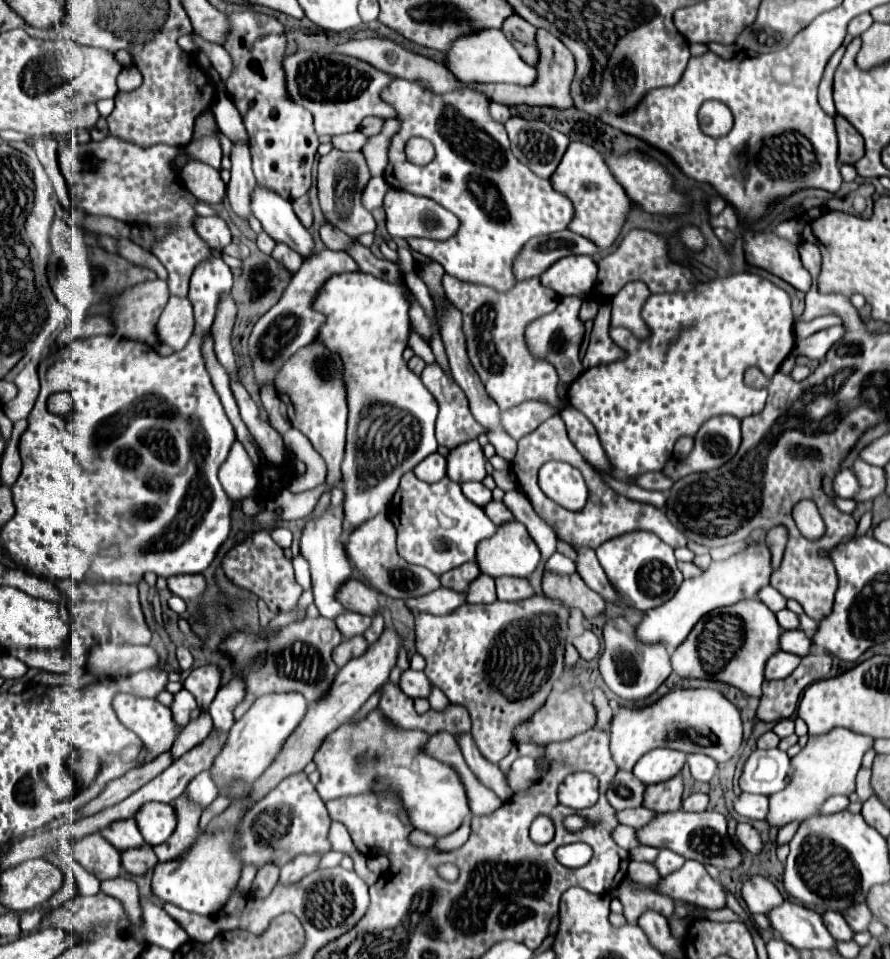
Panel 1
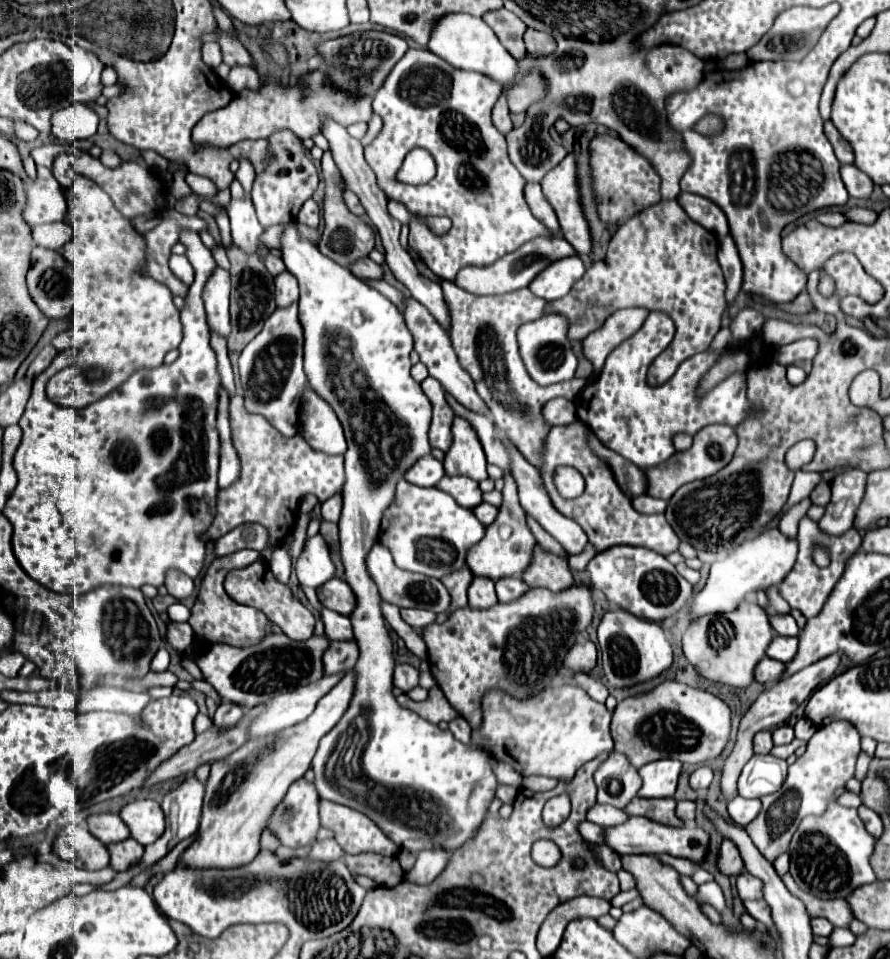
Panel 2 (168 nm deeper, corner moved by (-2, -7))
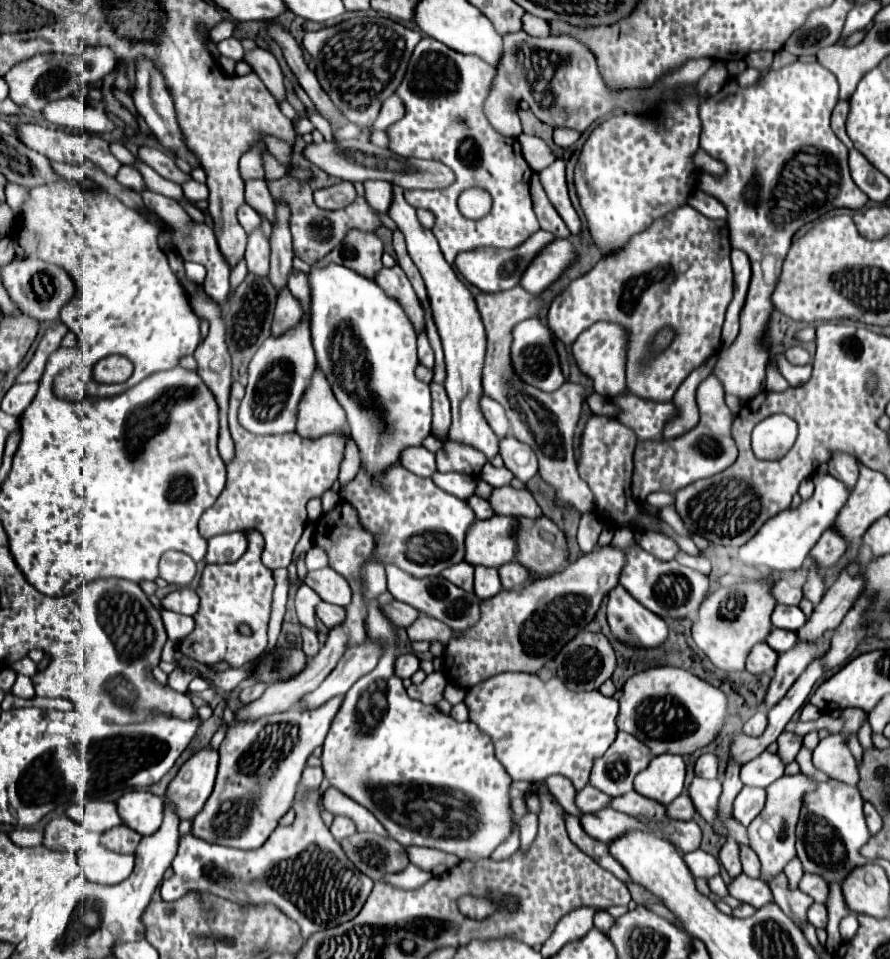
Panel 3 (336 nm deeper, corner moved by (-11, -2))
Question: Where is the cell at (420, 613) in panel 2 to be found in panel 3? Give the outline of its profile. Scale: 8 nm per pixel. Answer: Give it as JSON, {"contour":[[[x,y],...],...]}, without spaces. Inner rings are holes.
{"contour":[[[392,602],[390,606],[382,606],[386,616],[392,620],[394,626],[402,626],[402,628],[408,628],[414,620],[420,618],[420,610],[416,610],[414,606],[408,606],[408,604],[402,604],[402,602]]]}

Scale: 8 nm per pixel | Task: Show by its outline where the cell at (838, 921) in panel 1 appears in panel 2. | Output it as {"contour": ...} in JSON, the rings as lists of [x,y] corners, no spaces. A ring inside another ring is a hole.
{"contour":[[[811,919],[811,927],[813,927],[813,935],[829,935],[833,931],[833,925],[827,919]]]}

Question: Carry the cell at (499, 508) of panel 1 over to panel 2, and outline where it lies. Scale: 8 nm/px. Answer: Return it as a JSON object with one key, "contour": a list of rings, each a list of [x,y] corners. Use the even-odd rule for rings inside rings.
{"contour":[[[479,503],[477,507],[473,507],[473,515],[477,515],[477,519],[479,519],[485,527],[495,521],[497,511],[499,511],[499,509],[493,507],[493,505],[489,505],[489,503]]]}

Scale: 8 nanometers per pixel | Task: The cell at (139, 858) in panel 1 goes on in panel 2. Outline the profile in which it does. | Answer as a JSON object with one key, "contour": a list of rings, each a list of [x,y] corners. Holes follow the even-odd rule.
{"contour":[[[135,839],[109,843],[107,849],[109,849],[109,857],[111,857],[109,867],[113,871],[125,871],[125,869],[133,867],[135,863],[139,863],[139,859],[143,855],[143,845],[139,845]]]}

